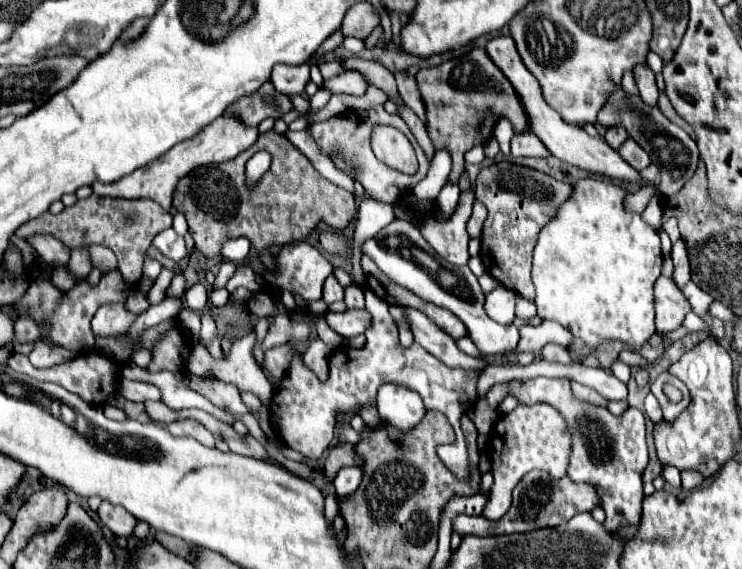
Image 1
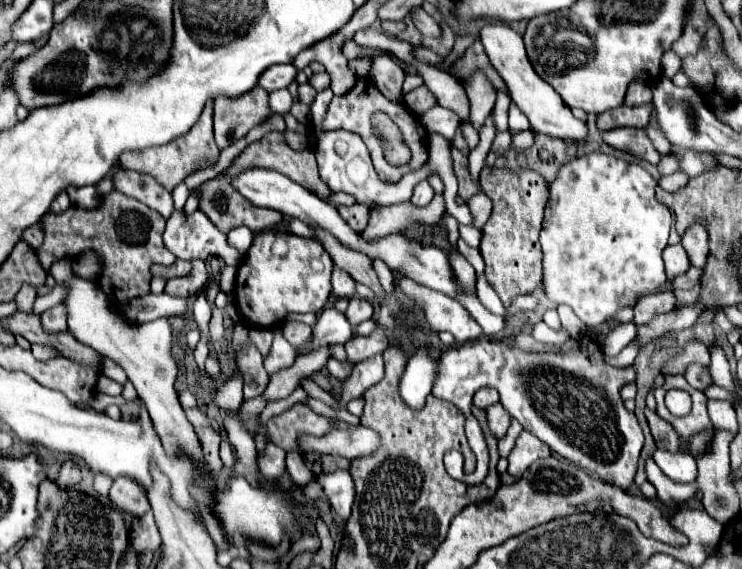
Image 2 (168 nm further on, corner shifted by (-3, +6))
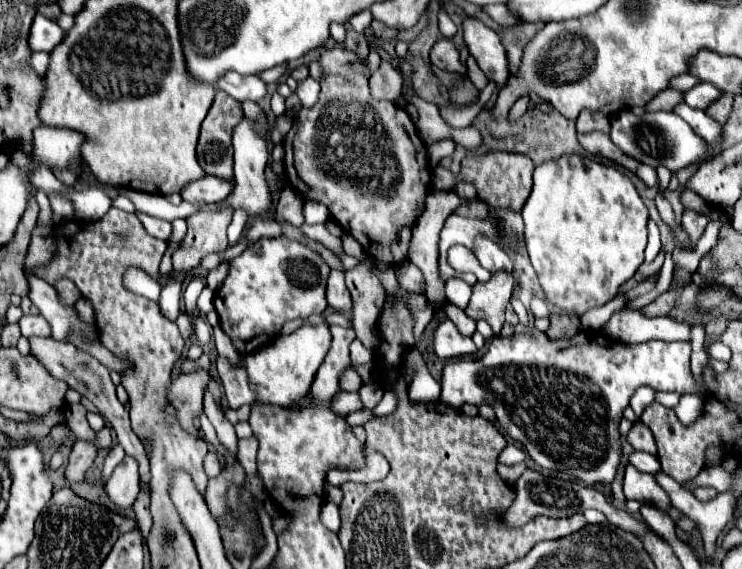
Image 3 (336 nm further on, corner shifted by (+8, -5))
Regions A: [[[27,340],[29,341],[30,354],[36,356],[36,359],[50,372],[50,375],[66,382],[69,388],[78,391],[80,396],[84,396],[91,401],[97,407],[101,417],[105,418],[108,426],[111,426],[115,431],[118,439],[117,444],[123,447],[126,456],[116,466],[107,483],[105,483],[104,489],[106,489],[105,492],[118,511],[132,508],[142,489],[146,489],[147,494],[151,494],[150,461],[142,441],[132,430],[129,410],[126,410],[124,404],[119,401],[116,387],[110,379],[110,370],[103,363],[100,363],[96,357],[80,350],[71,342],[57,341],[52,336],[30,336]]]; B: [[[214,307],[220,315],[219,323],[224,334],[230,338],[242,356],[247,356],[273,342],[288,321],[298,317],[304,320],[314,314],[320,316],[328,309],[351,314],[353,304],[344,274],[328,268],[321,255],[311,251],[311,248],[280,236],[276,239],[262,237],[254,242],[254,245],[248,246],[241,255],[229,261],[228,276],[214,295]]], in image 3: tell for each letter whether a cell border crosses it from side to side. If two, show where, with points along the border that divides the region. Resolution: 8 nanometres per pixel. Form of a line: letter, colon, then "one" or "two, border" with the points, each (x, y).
A: two, border (126, 455), (128, 454), (137, 463), (138, 484), (142, 488)
B: two, border (331, 270), (326, 279), (324, 292), (329, 308)

